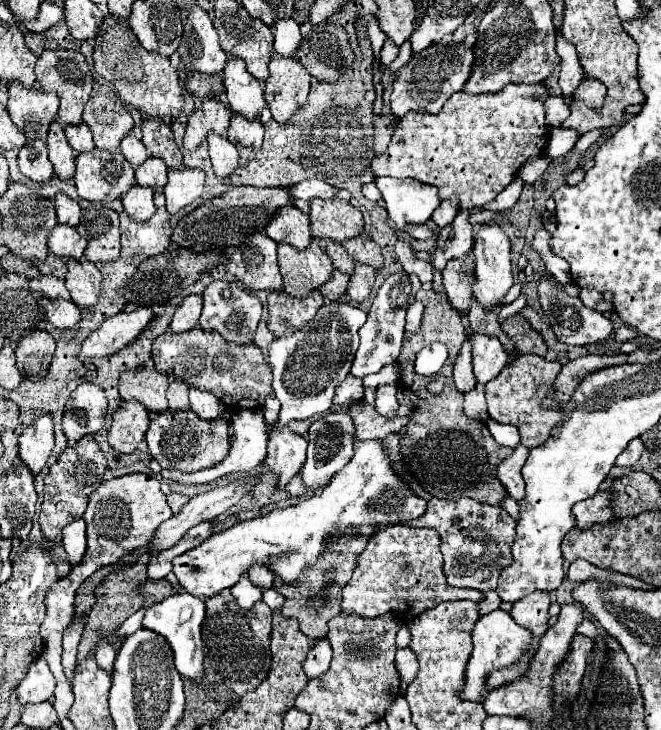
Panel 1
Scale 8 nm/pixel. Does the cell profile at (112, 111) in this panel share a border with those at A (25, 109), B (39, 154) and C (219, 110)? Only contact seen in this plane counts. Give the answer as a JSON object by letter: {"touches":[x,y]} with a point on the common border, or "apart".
{"A":"apart","B":"apart","C":"apart"}

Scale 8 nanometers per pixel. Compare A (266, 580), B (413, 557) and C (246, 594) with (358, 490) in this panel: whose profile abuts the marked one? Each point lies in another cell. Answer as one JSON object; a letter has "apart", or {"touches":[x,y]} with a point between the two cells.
{"A":{"touches":[263,564]},"B":{"touches":[388,525]},"C":{"touches":[239,578]}}

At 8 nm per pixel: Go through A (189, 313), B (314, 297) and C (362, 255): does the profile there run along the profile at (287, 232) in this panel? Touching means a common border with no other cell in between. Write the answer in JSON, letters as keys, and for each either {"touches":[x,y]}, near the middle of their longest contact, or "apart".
{"A":"apart","B":"apart","C":"apart"}

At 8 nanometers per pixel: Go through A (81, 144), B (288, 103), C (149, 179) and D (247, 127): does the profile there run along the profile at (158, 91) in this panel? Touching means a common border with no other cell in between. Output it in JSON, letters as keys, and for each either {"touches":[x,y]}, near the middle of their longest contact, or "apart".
{"A":"apart","B":"apart","C":"apart","D":"apart"}

